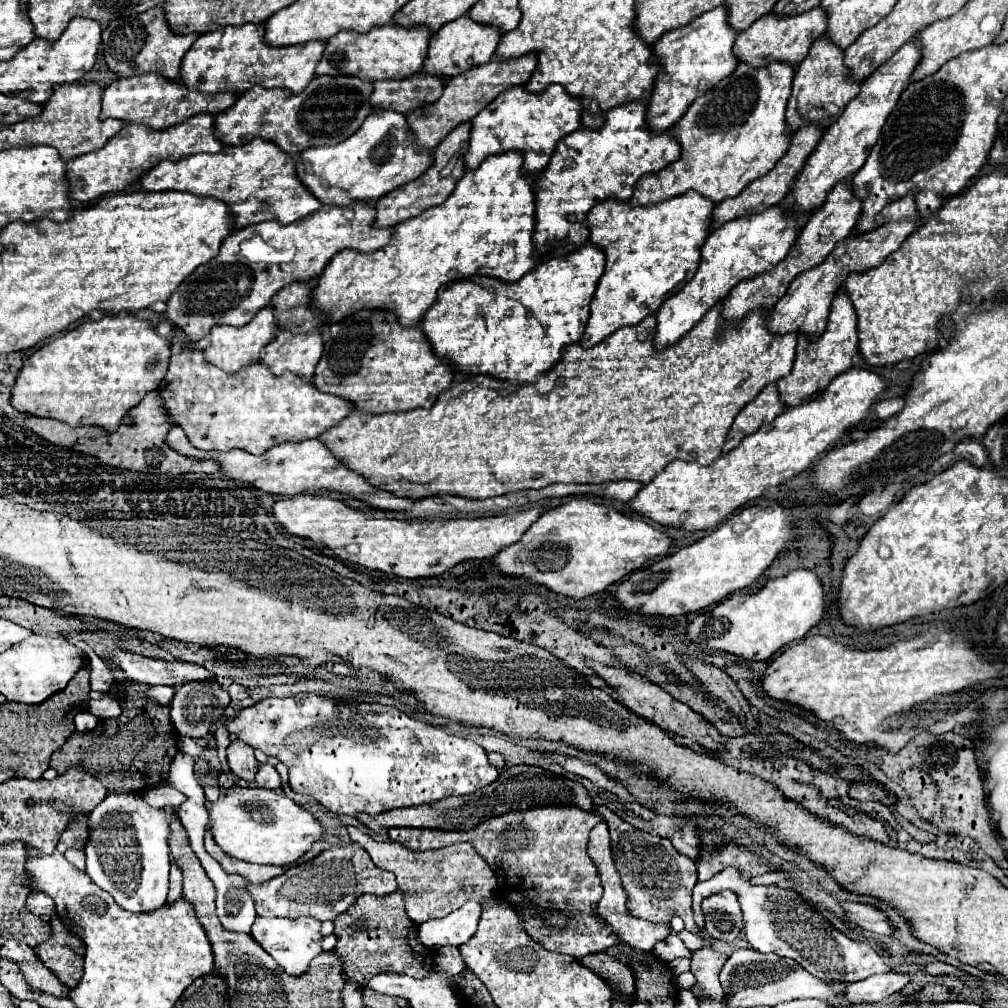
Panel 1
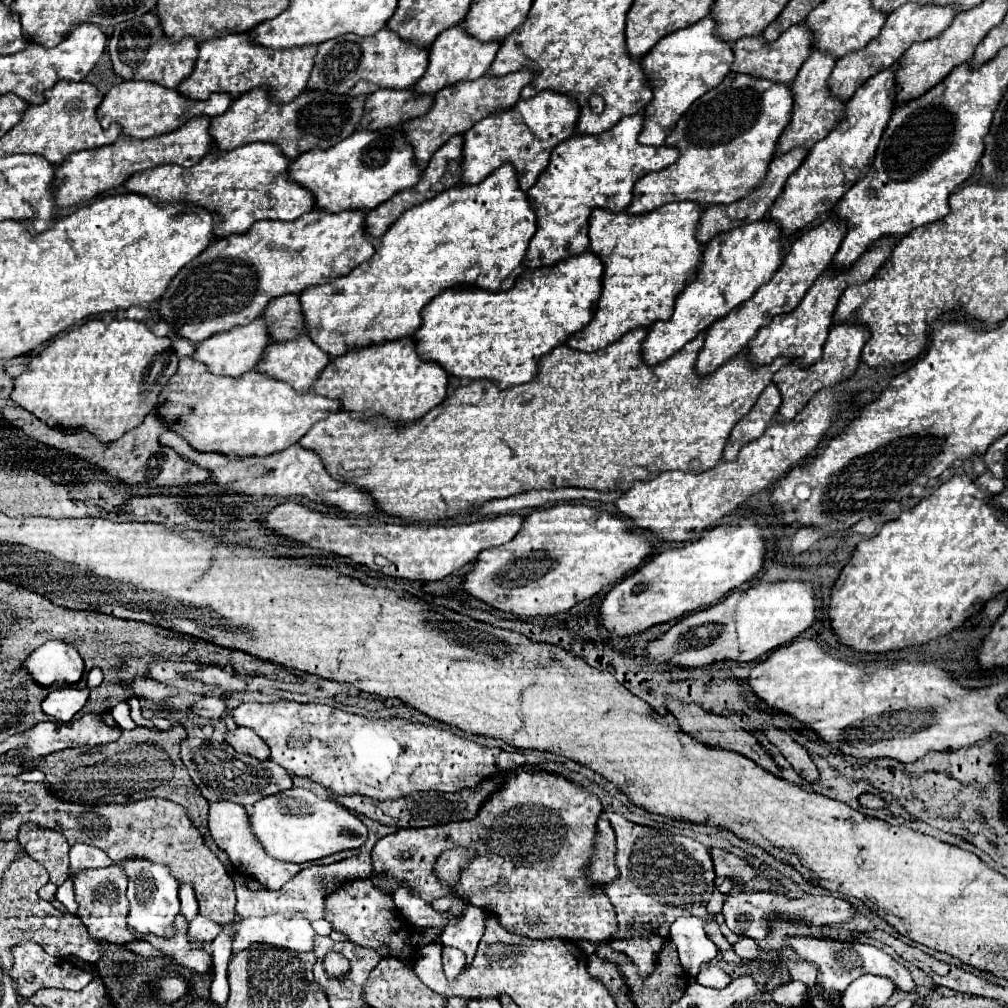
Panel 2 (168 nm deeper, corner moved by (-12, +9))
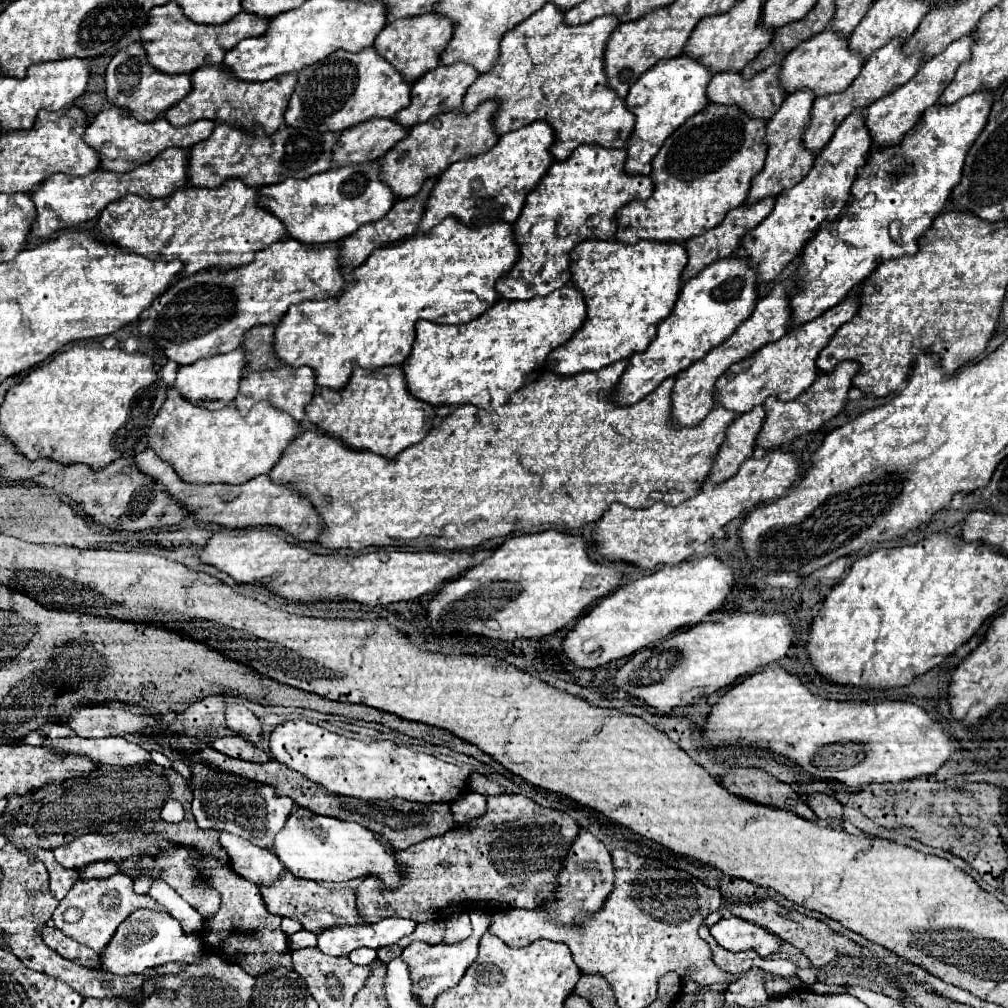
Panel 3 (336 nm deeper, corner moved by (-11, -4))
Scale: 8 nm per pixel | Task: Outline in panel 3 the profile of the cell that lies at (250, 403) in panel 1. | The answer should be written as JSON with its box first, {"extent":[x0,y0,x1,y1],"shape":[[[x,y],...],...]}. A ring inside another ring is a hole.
{"extent":[147,388,313,484],"shape":[[[169,388],[165,404],[149,428],[147,446],[153,448],[161,460],[169,462],[183,482],[243,484],[267,474],[289,442],[297,434],[313,428],[313,424],[297,424],[289,414],[273,408],[269,402],[257,402],[247,416],[241,416],[233,404],[211,412],[187,402]]]}

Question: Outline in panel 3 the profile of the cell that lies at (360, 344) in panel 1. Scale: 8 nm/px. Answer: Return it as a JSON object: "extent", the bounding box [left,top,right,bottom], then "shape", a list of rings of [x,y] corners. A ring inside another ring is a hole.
{"extent":[307,366,435,458],"shape":[[[385,366],[375,372],[363,372],[357,368],[347,388],[339,392],[319,390],[319,396],[307,406],[307,418],[319,432],[343,440],[349,448],[393,458],[429,434],[435,424],[435,408],[409,394],[399,366]]]}

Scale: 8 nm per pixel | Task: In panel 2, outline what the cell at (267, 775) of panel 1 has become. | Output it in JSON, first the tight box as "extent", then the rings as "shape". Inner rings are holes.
{"extent":[180,737,292,807],"shape":[[[186,737],[182,741],[180,757],[182,757],[184,765],[188,767],[192,781],[200,787],[202,795],[208,801],[230,799],[238,805],[248,807],[266,795],[274,795],[274,793],[280,793],[280,791],[292,787],[292,775],[286,769],[272,763],[270,759],[258,761],[248,755],[238,755],[226,741],[204,739],[204,737]]]}

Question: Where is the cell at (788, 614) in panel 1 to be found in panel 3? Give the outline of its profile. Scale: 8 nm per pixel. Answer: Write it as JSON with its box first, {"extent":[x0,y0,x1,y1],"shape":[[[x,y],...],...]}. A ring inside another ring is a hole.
{"extent":[611,612,793,714],"shape":[[[735,612],[723,622],[701,622],[639,650],[617,670],[611,684],[657,708],[659,714],[671,714],[673,708],[693,706],[699,698],[733,684],[739,676],[753,674],[783,658],[793,644],[793,634],[785,614],[759,616]]]}

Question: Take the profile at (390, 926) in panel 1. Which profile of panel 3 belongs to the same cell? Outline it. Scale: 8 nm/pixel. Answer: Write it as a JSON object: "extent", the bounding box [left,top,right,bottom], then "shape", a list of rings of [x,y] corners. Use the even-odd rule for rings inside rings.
{"extent":[259,870,363,934],"shape":[[[285,870],[281,880],[277,880],[273,886],[259,886],[259,890],[265,898],[265,908],[269,908],[269,912],[281,918],[297,918],[297,922],[301,922],[301,926],[313,934],[321,934],[323,930],[339,924],[363,922],[355,908],[355,892],[351,888],[323,888],[317,882],[297,878]]]}

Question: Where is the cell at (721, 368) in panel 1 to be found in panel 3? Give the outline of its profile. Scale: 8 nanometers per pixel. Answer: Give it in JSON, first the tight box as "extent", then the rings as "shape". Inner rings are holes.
{"extent":[267,360,737,552],"shape":[[[621,360],[617,364],[605,366],[597,372],[583,372],[583,374],[575,374],[569,378],[561,378],[555,374],[543,374],[539,380],[523,386],[521,390],[517,390],[511,400],[507,404],[503,404],[501,408],[493,410],[493,412],[485,412],[477,406],[465,404],[465,406],[457,406],[447,418],[441,420],[439,426],[435,426],[421,442],[413,444],[411,448],[403,450],[401,454],[397,454],[395,458],[383,458],[379,454],[373,452],[363,452],[363,450],[353,450],[349,446],[345,446],[341,440],[331,438],[327,434],[321,434],[317,430],[311,432],[303,432],[297,434],[297,438],[287,446],[287,450],[281,454],[279,462],[271,468],[271,472],[267,474],[273,482],[277,484],[287,484],[293,486],[299,494],[303,494],[311,506],[319,512],[323,530],[317,538],[317,542],[323,548],[331,548],[331,550],[341,550],[341,548],[351,548],[355,552],[369,548],[369,546],[401,546],[401,548],[415,548],[415,550],[425,550],[425,548],[437,548],[437,550],[471,550],[481,546],[485,540],[493,540],[493,538],[505,538],[509,534],[517,534],[523,530],[529,530],[533,526],[541,526],[541,524],[557,524],[557,526],[567,526],[567,528],[581,528],[589,522],[595,522],[603,516],[605,508],[609,508],[613,502],[621,502],[629,508],[645,508],[651,506],[653,502],[663,502],[665,496],[657,496],[657,494],[669,494],[669,492],[681,492],[681,502],[685,502],[687,498],[695,496],[699,492],[699,486],[703,482],[703,478],[709,474],[711,466],[713,466],[713,456],[717,454],[721,442],[725,440],[725,428],[737,418],[735,412],[729,412],[721,406],[715,406],[709,416],[699,424],[699,426],[691,426],[691,428],[677,428],[669,422],[669,414],[671,414],[671,390],[675,384],[675,378],[665,380],[653,394],[649,394],[647,398],[643,398],[641,402],[633,404],[633,406],[615,406],[609,396],[613,394],[623,370],[627,368],[627,360]]]}

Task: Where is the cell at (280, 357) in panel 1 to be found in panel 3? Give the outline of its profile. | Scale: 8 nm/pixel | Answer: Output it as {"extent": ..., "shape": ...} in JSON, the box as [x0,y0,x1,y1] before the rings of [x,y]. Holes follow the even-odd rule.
{"extent":[235,366,315,422],"shape":[[[281,366],[277,370],[263,370],[263,372],[249,372],[239,386],[239,394],[235,398],[235,408],[239,414],[247,414],[253,404],[267,400],[273,408],[287,412],[295,422],[305,422],[305,406],[311,402],[315,394],[315,372],[309,366],[301,366],[297,370],[289,366]]]}

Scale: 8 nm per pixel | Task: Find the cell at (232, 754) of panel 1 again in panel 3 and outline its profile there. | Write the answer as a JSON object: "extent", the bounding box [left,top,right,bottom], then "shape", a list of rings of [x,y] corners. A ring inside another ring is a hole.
{"extent":[211,734,269,762],"shape":[[[237,734],[215,738],[211,742],[211,746],[215,750],[219,750],[221,754],[227,754],[227,756],[239,758],[239,760],[247,760],[247,762],[267,762],[269,760],[269,756],[267,756],[265,750],[257,748],[255,744],[247,742],[245,738],[239,738]]]}

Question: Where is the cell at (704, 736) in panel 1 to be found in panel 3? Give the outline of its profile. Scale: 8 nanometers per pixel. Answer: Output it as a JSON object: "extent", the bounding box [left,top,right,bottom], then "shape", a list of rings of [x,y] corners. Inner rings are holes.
{"extent":[723,768,817,820],"shape":[[[731,768],[731,774],[723,776],[723,786],[731,794],[737,794],[737,798],[761,802],[763,806],[773,806],[779,810],[789,810],[807,820],[817,820],[813,810],[805,804],[805,800],[799,794],[793,792],[789,784],[779,782],[763,770]]]}

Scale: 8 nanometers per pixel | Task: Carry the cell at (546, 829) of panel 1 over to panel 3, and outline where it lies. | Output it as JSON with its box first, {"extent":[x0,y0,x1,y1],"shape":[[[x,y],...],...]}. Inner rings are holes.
{"extent":[355,794,579,922],"shape":[[[499,794],[489,796],[489,810],[483,818],[475,820],[469,830],[449,830],[437,838],[427,838],[425,842],[413,844],[403,852],[395,852],[397,862],[409,868],[411,874],[405,874],[405,882],[397,890],[379,892],[377,878],[365,878],[359,888],[355,888],[355,904],[357,912],[365,922],[379,922],[383,918],[409,918],[415,922],[427,922],[427,920],[445,920],[447,914],[453,914],[455,910],[469,912],[473,908],[483,908],[485,912],[497,912],[497,910],[513,910],[513,908],[525,908],[535,910],[541,906],[539,894],[551,892],[555,886],[557,872],[561,868],[563,858],[567,856],[571,842],[579,834],[579,826],[561,810],[551,810],[535,804],[531,798],[523,794]]]}

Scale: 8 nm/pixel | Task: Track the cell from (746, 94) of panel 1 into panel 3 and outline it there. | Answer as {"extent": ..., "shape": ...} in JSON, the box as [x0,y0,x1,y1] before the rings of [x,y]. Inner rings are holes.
{"extent":[615,104,767,244],"shape":[[[709,104],[705,110],[699,110],[689,122],[679,126],[657,156],[653,158],[651,174],[655,190],[647,200],[633,200],[621,208],[617,214],[617,234],[615,238],[623,244],[637,244],[641,240],[657,240],[657,242],[685,242],[693,236],[701,236],[707,230],[715,228],[729,210],[739,208],[749,194],[751,178],[761,172],[767,148],[763,144],[765,136],[765,120],[753,120],[737,106],[717,106]]]}

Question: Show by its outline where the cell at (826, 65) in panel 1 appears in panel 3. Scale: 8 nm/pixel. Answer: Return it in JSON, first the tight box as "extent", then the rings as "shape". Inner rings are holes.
{"extent":[745,90,815,206],"shape":[[[799,90],[795,94],[789,94],[785,98],[785,102],[781,104],[781,110],[777,110],[777,114],[773,118],[769,118],[767,132],[765,132],[765,146],[767,146],[765,166],[757,174],[757,178],[753,178],[749,200],[745,200],[745,206],[751,206],[751,202],[761,202],[761,198],[767,198],[767,196],[771,196],[771,198],[779,196],[783,190],[799,184],[811,170],[815,158],[801,142],[801,134],[809,124],[811,106],[813,106],[811,90]]]}

